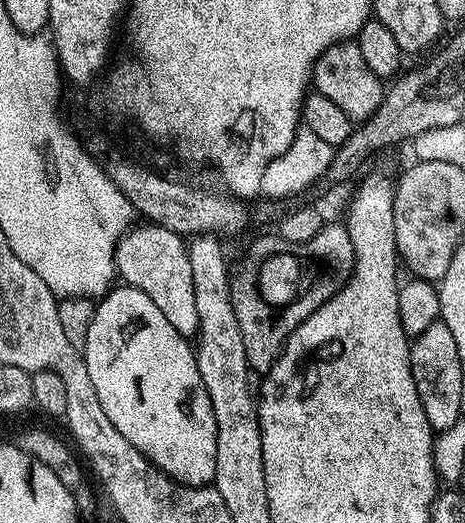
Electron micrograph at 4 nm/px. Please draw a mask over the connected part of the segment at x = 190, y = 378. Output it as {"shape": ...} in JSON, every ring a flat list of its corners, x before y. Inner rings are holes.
{"shape":[[126,284,116,285,98,299,95,315,89,324,87,343,81,351,89,368,89,377,97,391,97,400,105,408,105,416,113,428,145,455,158,470,170,474,185,486,201,486,210,483,217,468,217,420,213,416,213,404,201,380,195,350,188,339,182,338,165,320,165,312,151,303,149,296]]}

